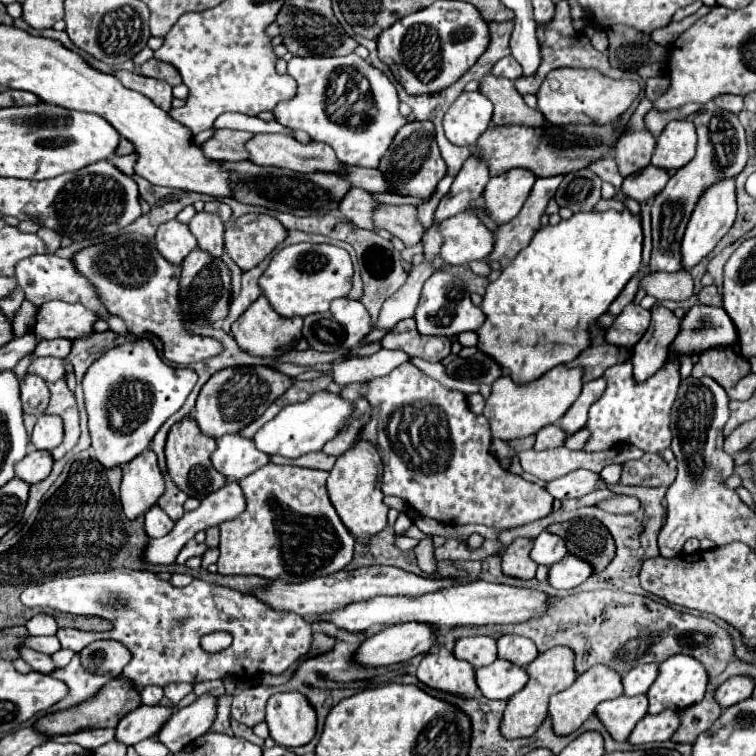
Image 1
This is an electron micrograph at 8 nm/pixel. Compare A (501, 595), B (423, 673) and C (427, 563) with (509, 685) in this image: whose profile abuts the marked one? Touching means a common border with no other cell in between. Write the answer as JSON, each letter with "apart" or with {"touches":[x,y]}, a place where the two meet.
{"A":"apart","B":{"touches":[476,682]},"C":"apart"}

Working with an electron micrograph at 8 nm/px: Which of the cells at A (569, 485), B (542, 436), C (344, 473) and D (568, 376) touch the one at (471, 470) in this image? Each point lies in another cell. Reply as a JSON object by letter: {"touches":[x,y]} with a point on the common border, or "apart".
{"A":{"touches":[549,493]},"B":"apart","C":{"touches":[383,470]},"D":{"touches":[489,425]}}

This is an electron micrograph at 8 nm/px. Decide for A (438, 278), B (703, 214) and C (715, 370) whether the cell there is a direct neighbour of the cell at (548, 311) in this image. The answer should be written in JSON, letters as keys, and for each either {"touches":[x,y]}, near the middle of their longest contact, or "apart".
{"A":{"touches":[484,318]},"B":"apart","C":"apart"}

